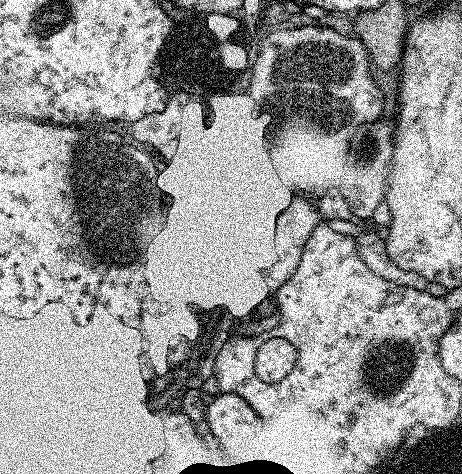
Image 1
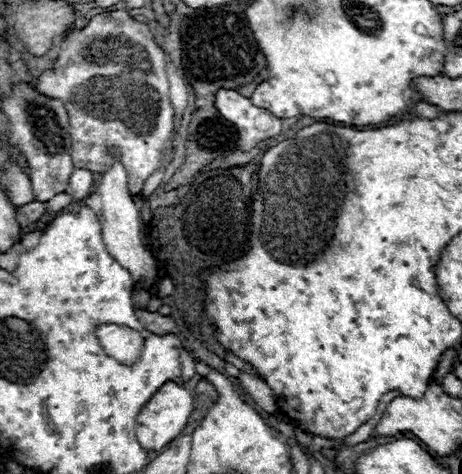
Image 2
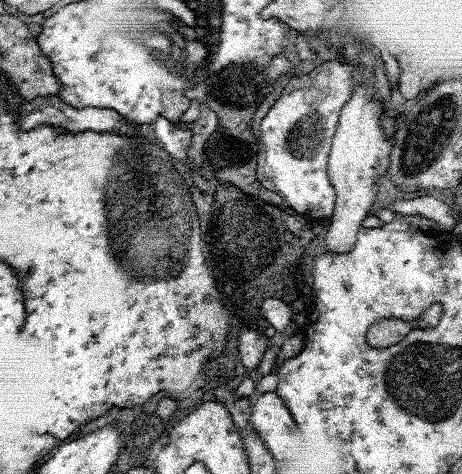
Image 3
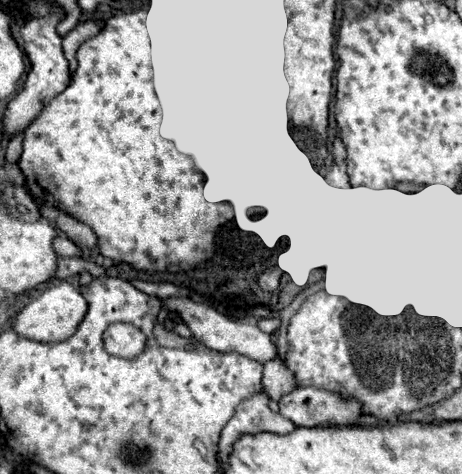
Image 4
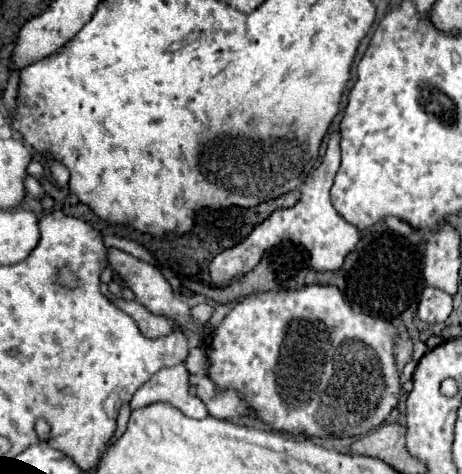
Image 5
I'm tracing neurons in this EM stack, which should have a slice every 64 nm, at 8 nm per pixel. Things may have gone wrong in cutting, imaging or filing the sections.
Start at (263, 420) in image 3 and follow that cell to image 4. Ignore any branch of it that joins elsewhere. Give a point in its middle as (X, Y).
(52, 317)

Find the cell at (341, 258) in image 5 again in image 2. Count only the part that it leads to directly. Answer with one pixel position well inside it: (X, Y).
(253, 124)

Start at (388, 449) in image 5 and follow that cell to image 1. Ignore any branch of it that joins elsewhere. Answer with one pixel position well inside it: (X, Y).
(384, 32)

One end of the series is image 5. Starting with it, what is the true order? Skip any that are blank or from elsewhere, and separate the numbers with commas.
5, 4, 1, 2, 3

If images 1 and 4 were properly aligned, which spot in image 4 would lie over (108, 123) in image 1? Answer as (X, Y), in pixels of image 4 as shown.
(341, 146)

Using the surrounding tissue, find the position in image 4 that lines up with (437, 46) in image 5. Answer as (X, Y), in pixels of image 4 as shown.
(404, 5)

